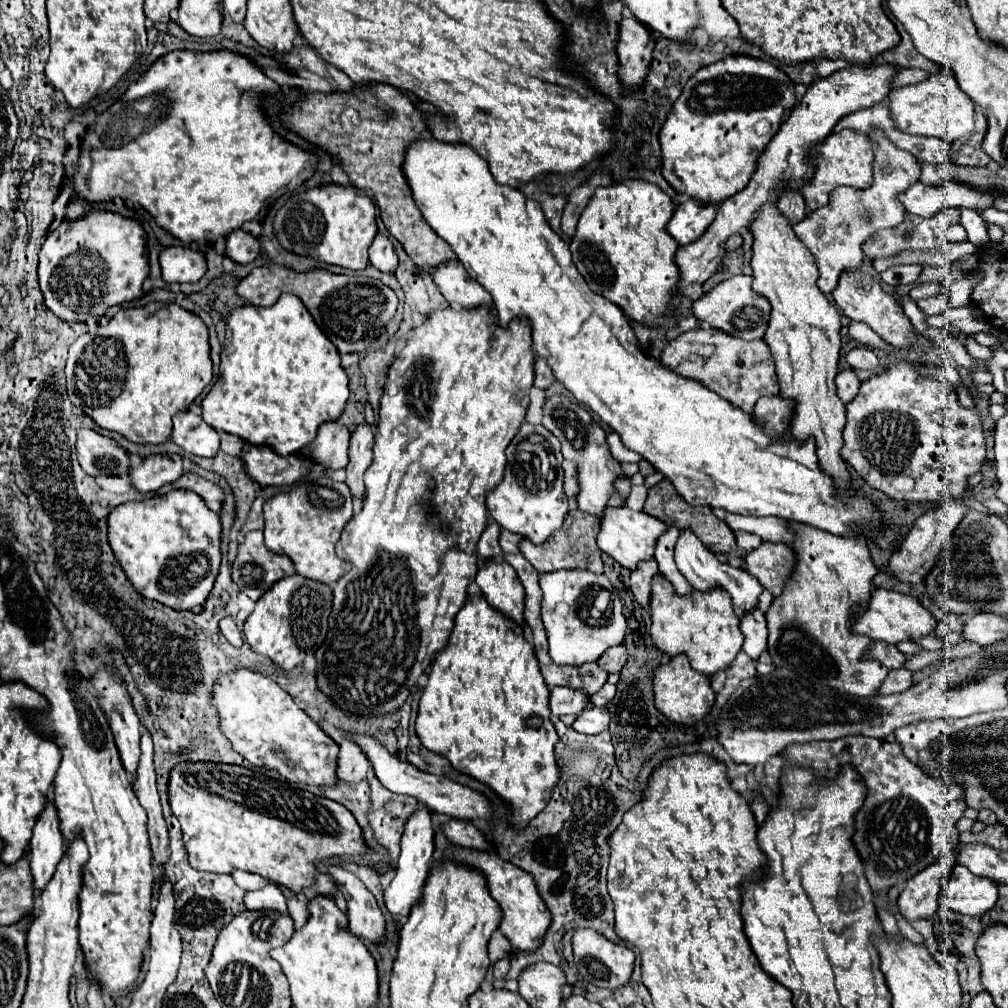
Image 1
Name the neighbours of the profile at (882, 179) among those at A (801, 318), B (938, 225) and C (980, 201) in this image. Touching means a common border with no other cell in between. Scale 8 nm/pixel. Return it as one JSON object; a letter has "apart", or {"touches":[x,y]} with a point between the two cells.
{"A":{"touches":[812,257]},"B":{"touches":[880,230]},"C":{"touches":[902,192]}}

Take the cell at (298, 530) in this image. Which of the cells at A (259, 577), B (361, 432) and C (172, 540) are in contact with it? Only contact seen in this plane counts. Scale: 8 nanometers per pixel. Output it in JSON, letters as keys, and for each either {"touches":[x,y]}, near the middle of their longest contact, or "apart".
{"A":{"touches":[277,553]},"B":{"touches":[348,487]},"C":"apart"}

